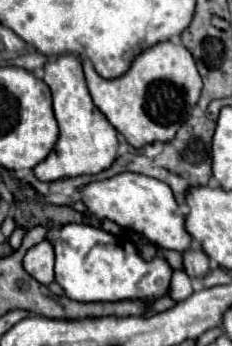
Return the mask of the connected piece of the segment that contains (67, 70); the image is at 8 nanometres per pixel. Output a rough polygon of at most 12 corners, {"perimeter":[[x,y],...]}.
{"perimeter":[[80,59],[44,65],[60,137],[40,181],[110,169],[118,133],[92,103]]}

